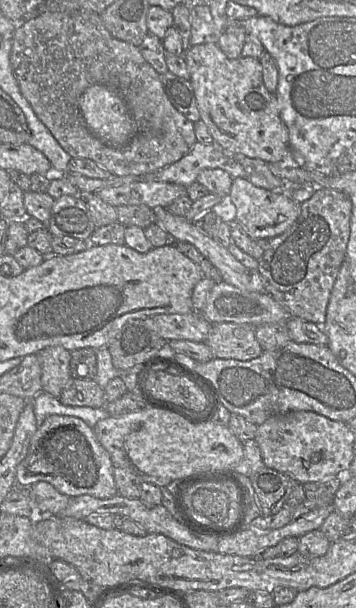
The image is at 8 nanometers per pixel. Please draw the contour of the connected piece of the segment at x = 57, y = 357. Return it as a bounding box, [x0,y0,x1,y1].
[37,346,72,398]

